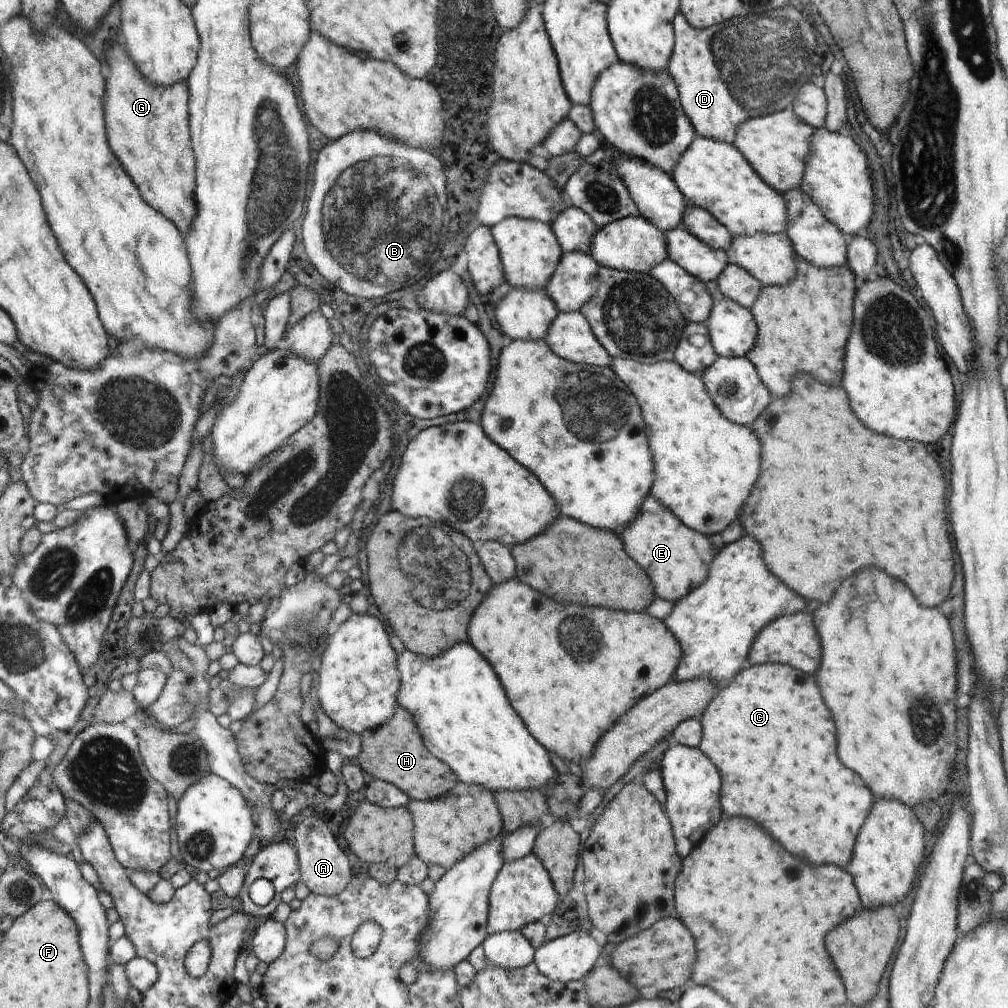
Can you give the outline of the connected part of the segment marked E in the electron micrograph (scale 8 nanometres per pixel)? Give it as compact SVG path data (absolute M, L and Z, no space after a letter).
M652 496L644 500L640 514L624 532L624 548L652 578L656 594L675 603L707 581L709 567L714 560L714 546L708 535L692 530L664 503Z

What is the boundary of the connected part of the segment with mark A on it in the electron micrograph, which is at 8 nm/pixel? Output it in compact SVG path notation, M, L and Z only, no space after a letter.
M308 816L299 822L295 828L293 847L299 862L300 880L312 893L327 897L338 896L350 884L352 868L348 864L348 858L336 844L326 822L320 820L320 816Z

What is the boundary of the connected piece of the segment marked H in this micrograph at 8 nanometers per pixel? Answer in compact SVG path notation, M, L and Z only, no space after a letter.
M400 705L395 706L395 716L387 725L367 730L361 735L359 758L362 770L373 778L392 783L409 799L417 801L434 800L446 796L456 784L458 775L443 760L436 758L425 747L414 717Z

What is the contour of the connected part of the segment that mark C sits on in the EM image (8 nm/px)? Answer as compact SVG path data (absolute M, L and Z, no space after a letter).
M782 663L744 668L730 686L724 684L718 688L718 694L701 718L703 735L698 747L722 775L723 816L748 816L760 822L792 856L812 865L836 865L843 869L852 861L858 831L870 814L874 796L862 778L838 760L836 726L812 674Z

